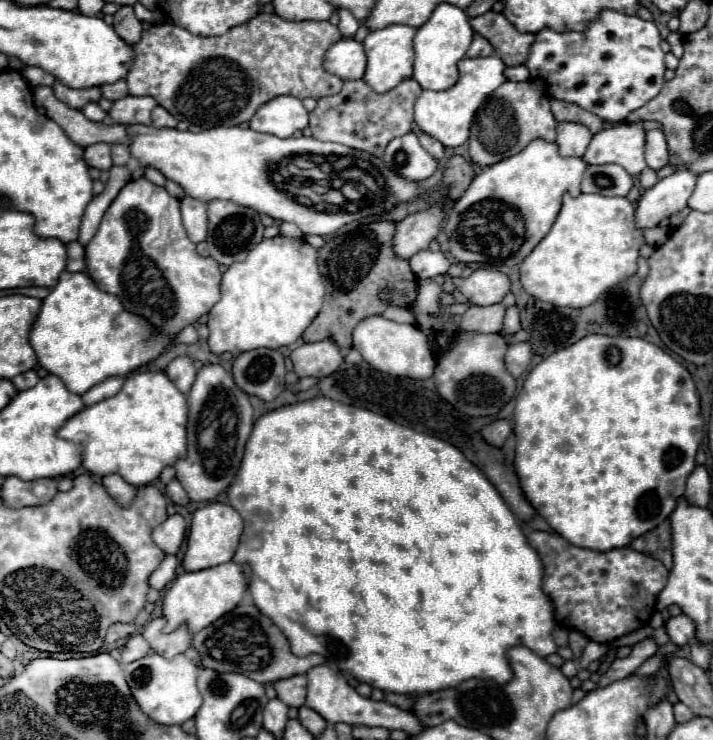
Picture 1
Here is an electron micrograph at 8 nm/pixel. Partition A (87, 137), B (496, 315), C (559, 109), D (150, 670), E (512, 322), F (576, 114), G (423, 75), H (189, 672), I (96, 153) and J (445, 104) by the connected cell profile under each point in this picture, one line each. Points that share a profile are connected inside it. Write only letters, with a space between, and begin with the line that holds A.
A
B
C F
D H
E
G
I
J

